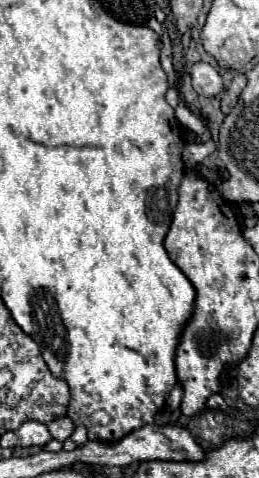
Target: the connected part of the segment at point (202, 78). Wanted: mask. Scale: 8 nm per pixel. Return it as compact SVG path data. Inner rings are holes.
M195 62L191 66L191 84L197 94L209 96L209 98L223 90L221 76L209 62Z

